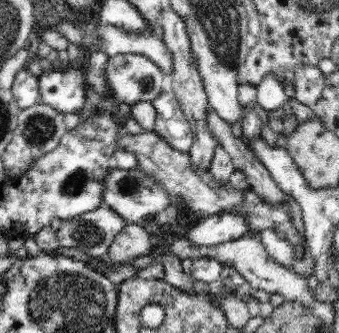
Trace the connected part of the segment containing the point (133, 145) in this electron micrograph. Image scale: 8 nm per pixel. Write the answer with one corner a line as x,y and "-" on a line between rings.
124,131
117,139
117,147
135,154
138,160
138,167
145,170
145,173
155,178
159,184
169,190
169,193
176,197
182,204
191,208
194,213
201,217
229,213
239,208
242,213
246,213
248,218
248,231
265,231
265,229
278,230
283,234
295,248
296,259
293,261
292,270
300,277
307,280
315,273
315,264
309,249
305,246
304,237
300,237
296,228
293,226
291,218
291,207
286,203
268,203
265,198
261,198
257,192
251,189
237,189
231,185
231,182
219,182
210,172
210,168
201,168
191,162
188,153
179,153
171,149
160,137
157,137
152,131
147,131
140,136
130,136

